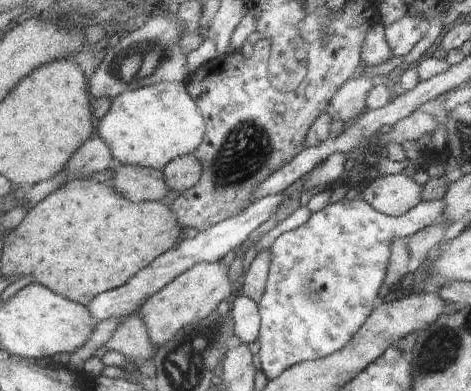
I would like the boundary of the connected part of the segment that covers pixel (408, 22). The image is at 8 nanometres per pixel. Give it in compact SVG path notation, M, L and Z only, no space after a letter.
M404 16L398 21L383 28L383 33L390 50L390 56L405 56L412 47L420 40L423 30L417 26L412 16Z

